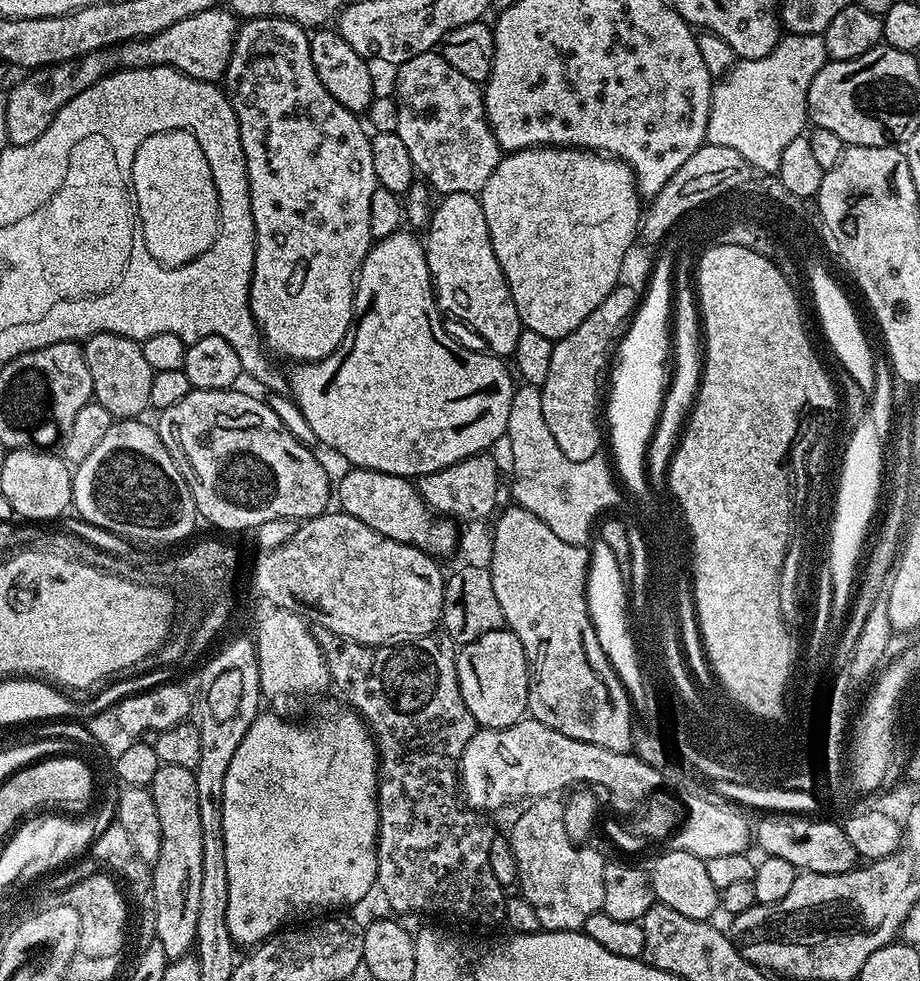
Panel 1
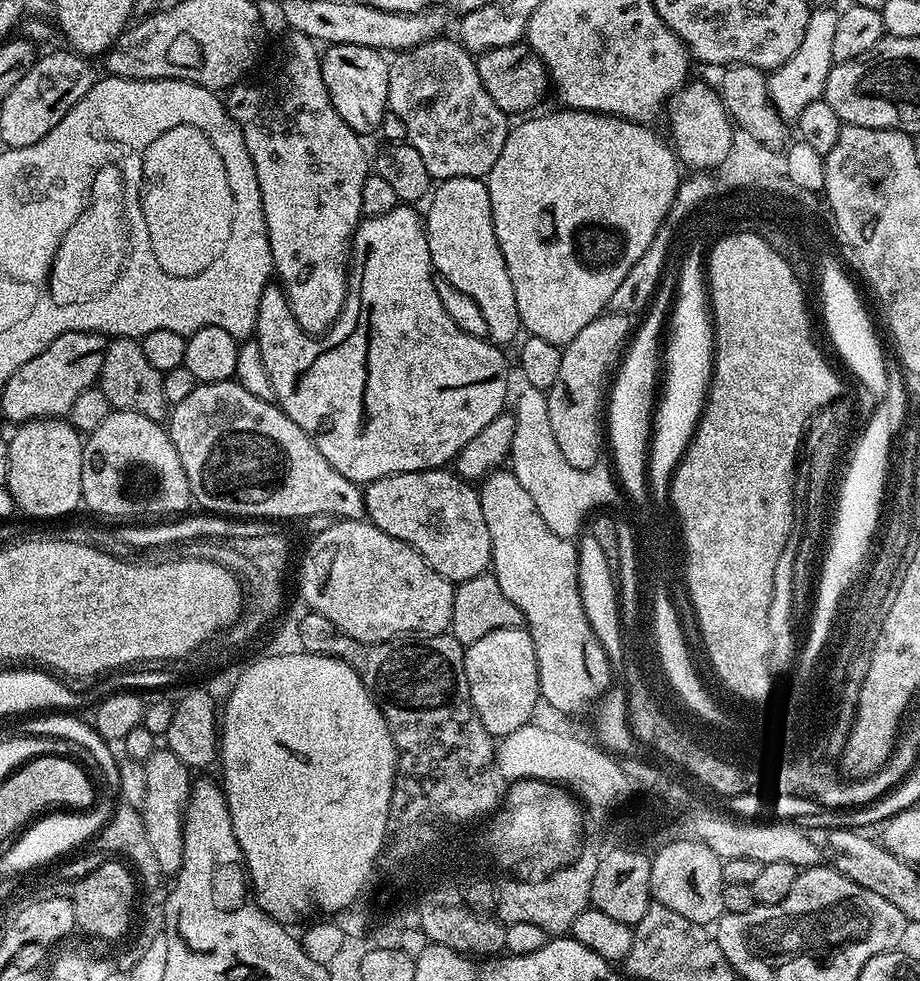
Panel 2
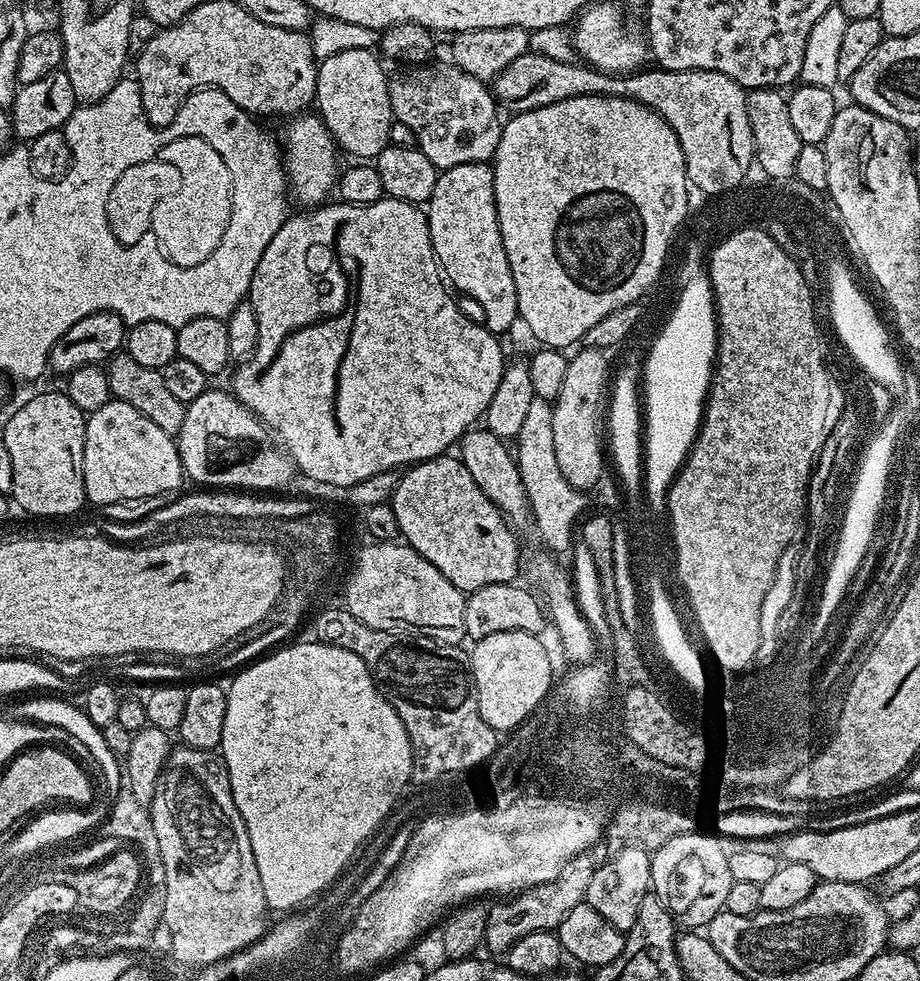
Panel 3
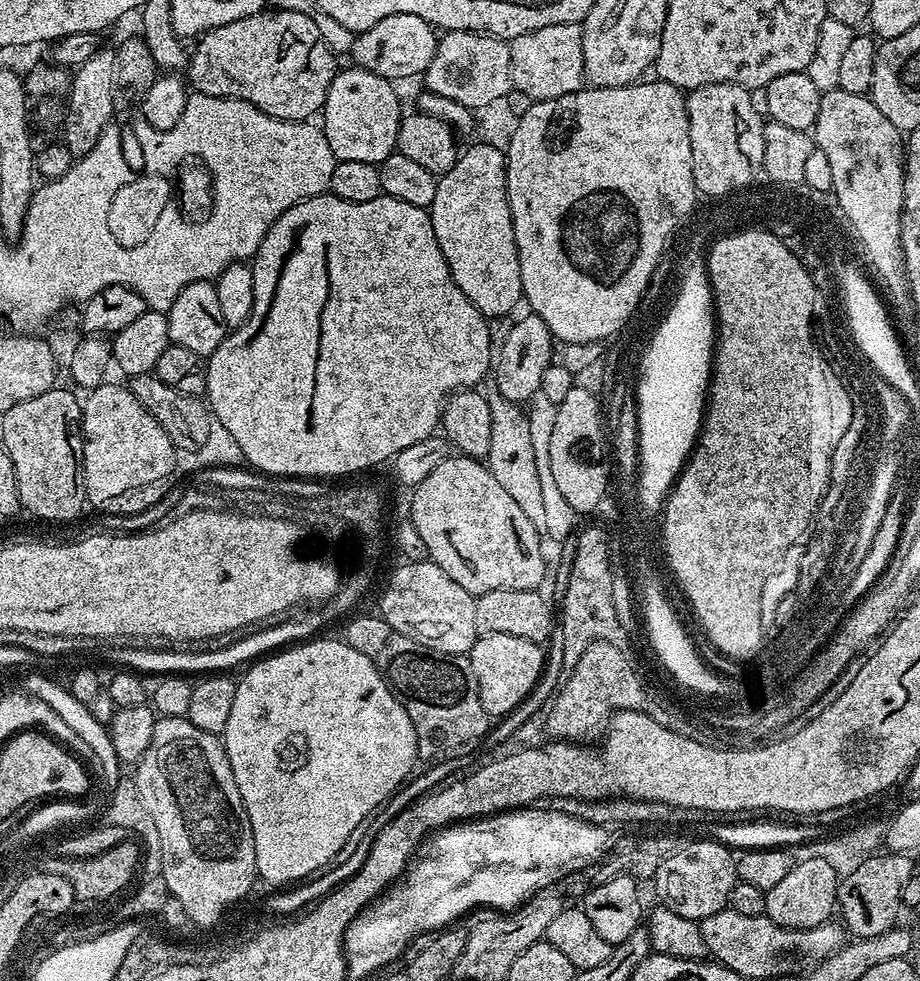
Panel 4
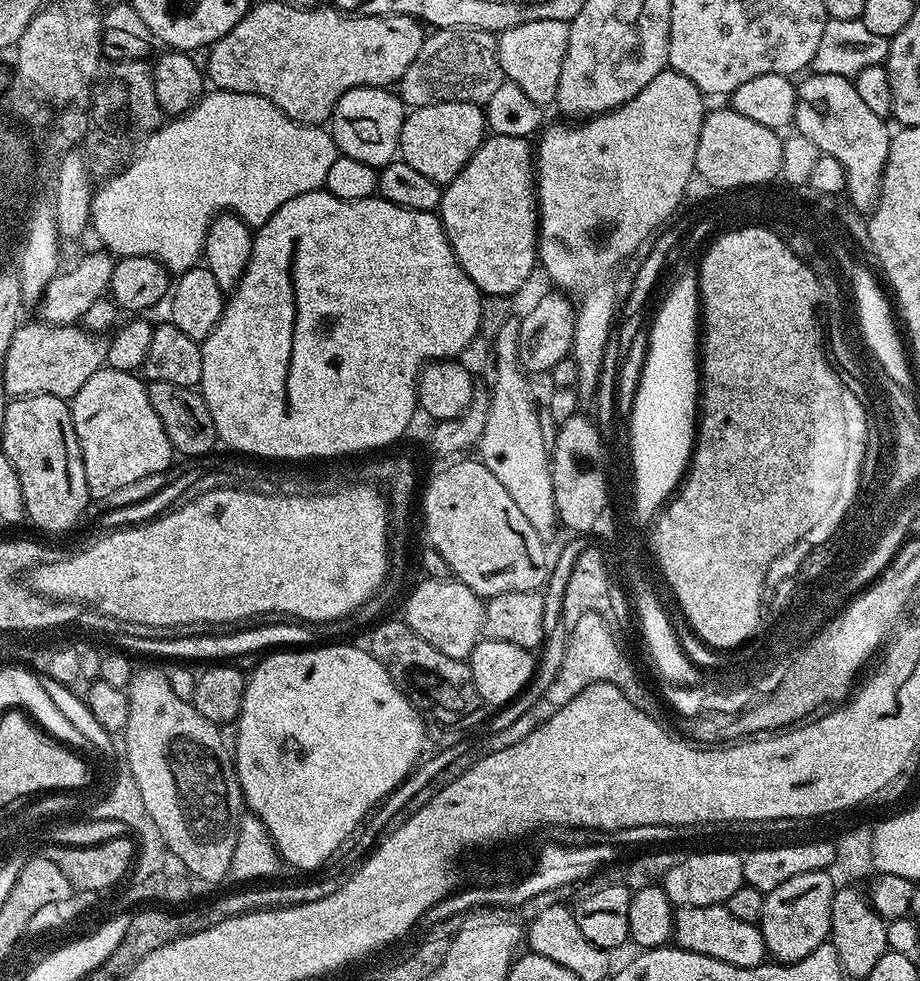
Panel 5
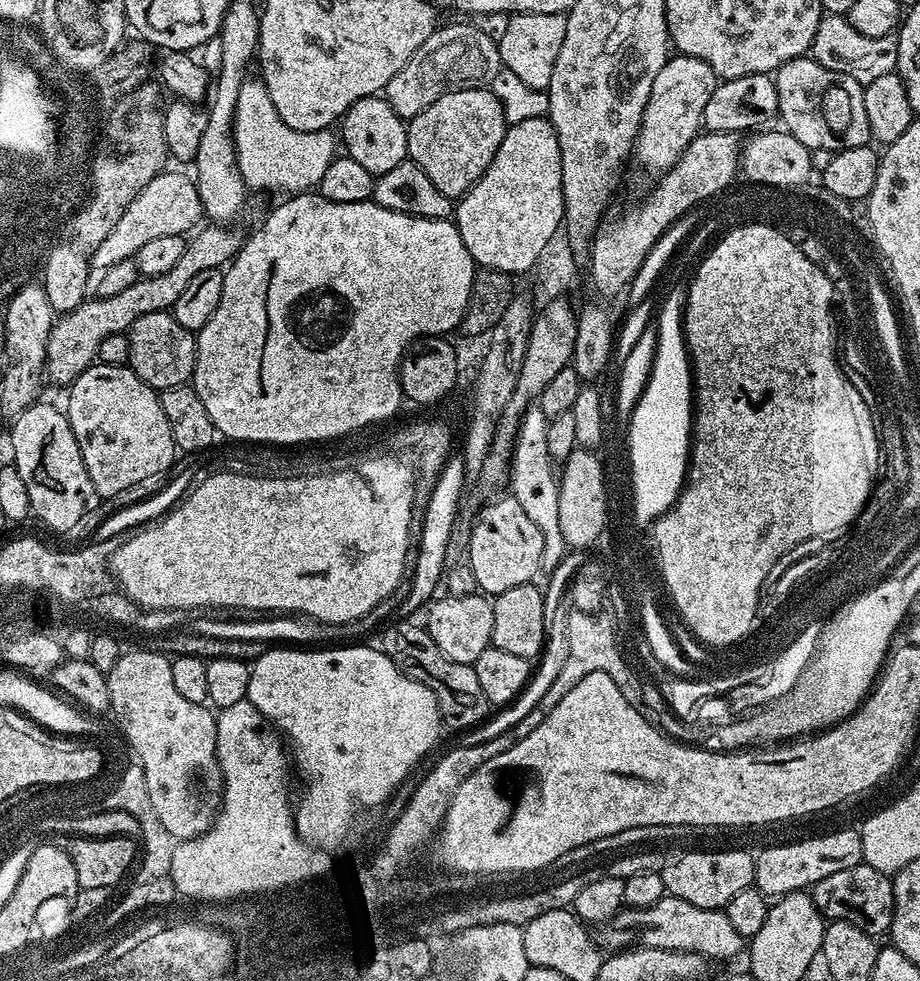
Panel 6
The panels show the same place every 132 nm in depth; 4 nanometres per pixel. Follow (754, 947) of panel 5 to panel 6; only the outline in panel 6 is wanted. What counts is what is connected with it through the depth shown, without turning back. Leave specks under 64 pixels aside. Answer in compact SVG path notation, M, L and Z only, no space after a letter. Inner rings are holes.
M665 895L654 902L654 906L645 908L623 907L616 915L616 940L620 946L635 943L641 948L654 950L674 950L675 952L693 952L703 956L709 962L715 960L732 960L743 953L746 948L746 938L734 930L727 911L718 908L703 908L685 902L683 898Z

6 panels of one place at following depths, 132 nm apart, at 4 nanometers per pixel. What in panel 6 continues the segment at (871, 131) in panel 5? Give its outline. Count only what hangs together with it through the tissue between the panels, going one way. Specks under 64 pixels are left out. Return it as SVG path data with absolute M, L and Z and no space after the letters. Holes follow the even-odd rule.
M805 54L786 62L774 73L778 90L778 120L791 136L798 138L802 146L813 150L821 148L832 153L847 148L862 148L872 140L870 122L866 122L866 102L864 101L864 85L846 74L838 74L838 70L826 70L811 55Z

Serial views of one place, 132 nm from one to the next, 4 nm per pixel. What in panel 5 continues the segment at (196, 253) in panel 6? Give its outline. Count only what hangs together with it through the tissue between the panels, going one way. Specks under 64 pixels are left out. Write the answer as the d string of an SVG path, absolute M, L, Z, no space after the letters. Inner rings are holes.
M21 323L10 342L10 350L6 350L6 362L2 366L4 372L4 388L12 398L21 396L53 396L59 400L71 401L73 396L86 386L90 374L105 367L108 358L108 340L103 335L89 332L79 323L75 324L40 324Z

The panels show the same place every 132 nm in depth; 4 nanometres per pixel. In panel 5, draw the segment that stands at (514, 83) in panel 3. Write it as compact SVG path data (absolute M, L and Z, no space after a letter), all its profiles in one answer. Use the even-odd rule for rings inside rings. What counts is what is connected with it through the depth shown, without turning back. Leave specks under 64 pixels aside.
M731 106L716 108L705 115L702 130L698 134L696 171L703 171L716 184L742 184L765 180L776 167L782 166L784 140L775 128L762 126L754 118L745 118Z

